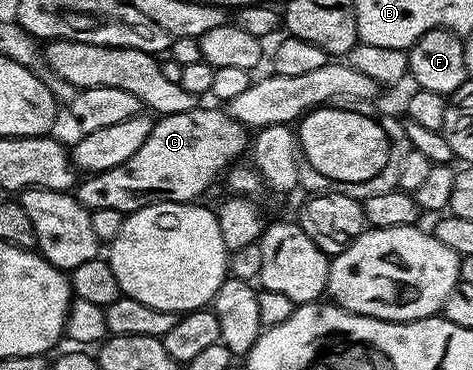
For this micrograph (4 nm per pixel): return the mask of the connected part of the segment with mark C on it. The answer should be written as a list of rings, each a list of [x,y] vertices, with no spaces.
[[[197,106],[193,110],[185,110],[185,114],[159,116],[155,120],[153,130],[149,130],[149,138],[145,138],[145,143],[126,162],[121,162],[121,166],[113,166],[113,170],[88,175],[84,179],[87,181],[84,184],[82,181],[78,185],[77,195],[81,206],[85,206],[91,212],[117,210],[124,214],[130,214],[150,204],[160,204],[161,202],[173,202],[174,204],[195,202],[200,199],[199,195],[202,192],[209,191],[218,180],[220,183],[224,173],[238,161],[235,159],[242,152],[244,155],[248,148],[248,129],[235,121],[222,107],[203,108],[203,106]]]

